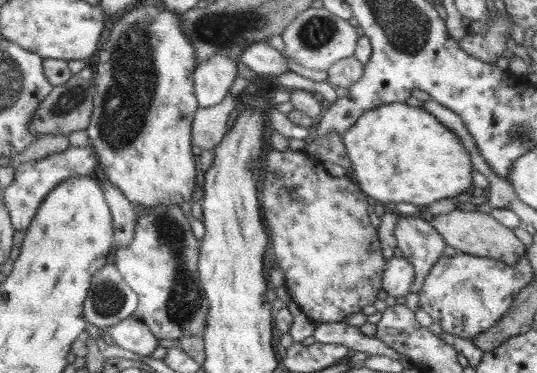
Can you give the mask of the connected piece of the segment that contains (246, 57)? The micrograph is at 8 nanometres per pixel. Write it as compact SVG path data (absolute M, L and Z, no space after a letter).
M267 42L254 43L248 49L242 51L242 55L238 55L238 60L242 61L260 76L282 75L286 71L290 71L286 58L282 53L270 46Z

